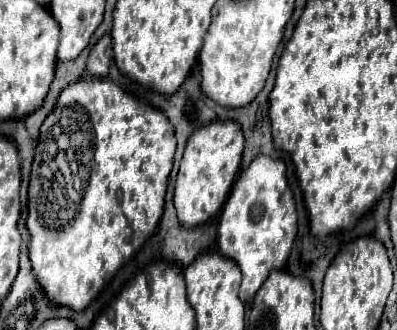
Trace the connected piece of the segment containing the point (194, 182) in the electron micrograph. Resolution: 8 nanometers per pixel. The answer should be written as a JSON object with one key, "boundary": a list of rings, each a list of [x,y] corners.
{"boundary":[[[212,122],[198,128],[184,150],[180,162],[180,172],[174,190],[174,204],[178,210],[178,220],[184,228],[196,228],[212,218],[216,218],[228,198],[230,186],[240,170],[244,136],[238,122]]]}

